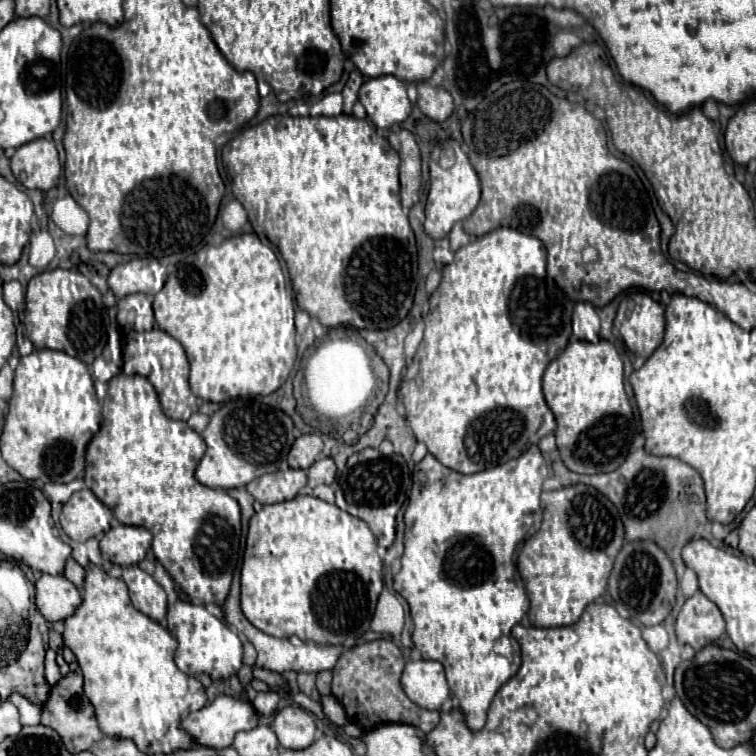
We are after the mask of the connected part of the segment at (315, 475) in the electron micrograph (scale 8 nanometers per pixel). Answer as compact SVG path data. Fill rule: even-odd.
M320 458L312 468L308 468L308 486L316 488L320 484L332 484L336 480L336 464L332 458Z

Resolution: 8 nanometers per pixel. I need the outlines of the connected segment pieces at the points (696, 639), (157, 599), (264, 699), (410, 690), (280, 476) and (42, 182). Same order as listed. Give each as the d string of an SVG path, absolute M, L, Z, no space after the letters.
M702 592L690 596L676 618L676 636L680 644L690 644L694 650L708 646L724 634L724 618L714 602Z
M138 566L122 568L122 580L130 590L132 606L138 612L152 618L154 622L162 624L166 620L166 610L168 610L164 588Z
M258 692L252 706L260 716L272 716L278 708L278 702L280 702L280 696L276 692Z
M436 660L408 662L402 676L402 688L414 704L426 710L440 710L450 696L444 666Z
M278 470L272 474L264 474L252 480L246 488L254 500L260 504L276 504L284 500L292 500L306 486L304 470Z
M38 138L20 146L10 158L12 174L26 188L50 190L56 186L62 166L52 140Z

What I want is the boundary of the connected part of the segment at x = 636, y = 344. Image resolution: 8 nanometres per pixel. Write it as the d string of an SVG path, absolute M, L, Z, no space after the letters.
M647 293L629 294L620 303L614 327L634 354L648 358L664 338L664 306Z

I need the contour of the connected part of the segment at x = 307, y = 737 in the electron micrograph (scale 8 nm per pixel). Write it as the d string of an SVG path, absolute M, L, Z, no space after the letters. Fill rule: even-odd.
M298 704L280 708L270 726L278 738L278 744L286 750L304 750L314 742L314 718Z

